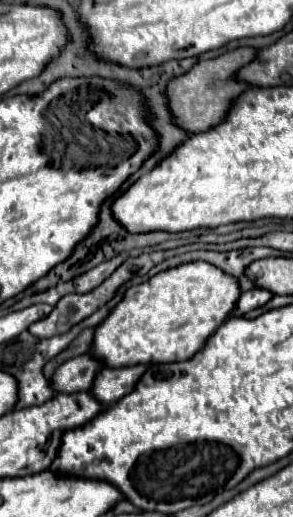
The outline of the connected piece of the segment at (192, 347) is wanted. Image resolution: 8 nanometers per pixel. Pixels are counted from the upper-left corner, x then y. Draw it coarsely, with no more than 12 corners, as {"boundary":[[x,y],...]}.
{"boundary":[[203,261],[127,289],[97,327],[107,367],[193,357],[237,279]]}

